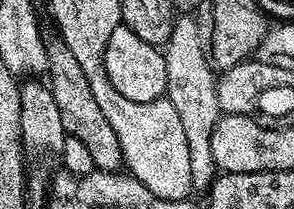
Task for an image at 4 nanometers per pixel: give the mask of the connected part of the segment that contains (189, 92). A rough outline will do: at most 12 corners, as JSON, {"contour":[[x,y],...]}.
{"contour":[[176,17],[163,50],[165,96],[189,143],[191,185],[217,177],[221,117],[194,17]]}

